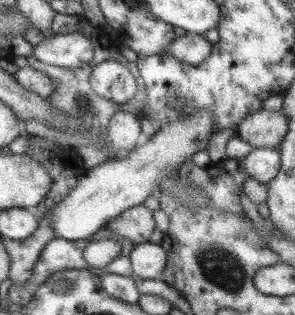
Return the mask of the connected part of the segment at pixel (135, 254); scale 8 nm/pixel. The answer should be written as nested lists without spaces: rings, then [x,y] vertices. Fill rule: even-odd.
[[[149,242],[137,243],[130,253],[132,270],[137,276],[147,279],[158,279],[167,262],[165,250]]]

